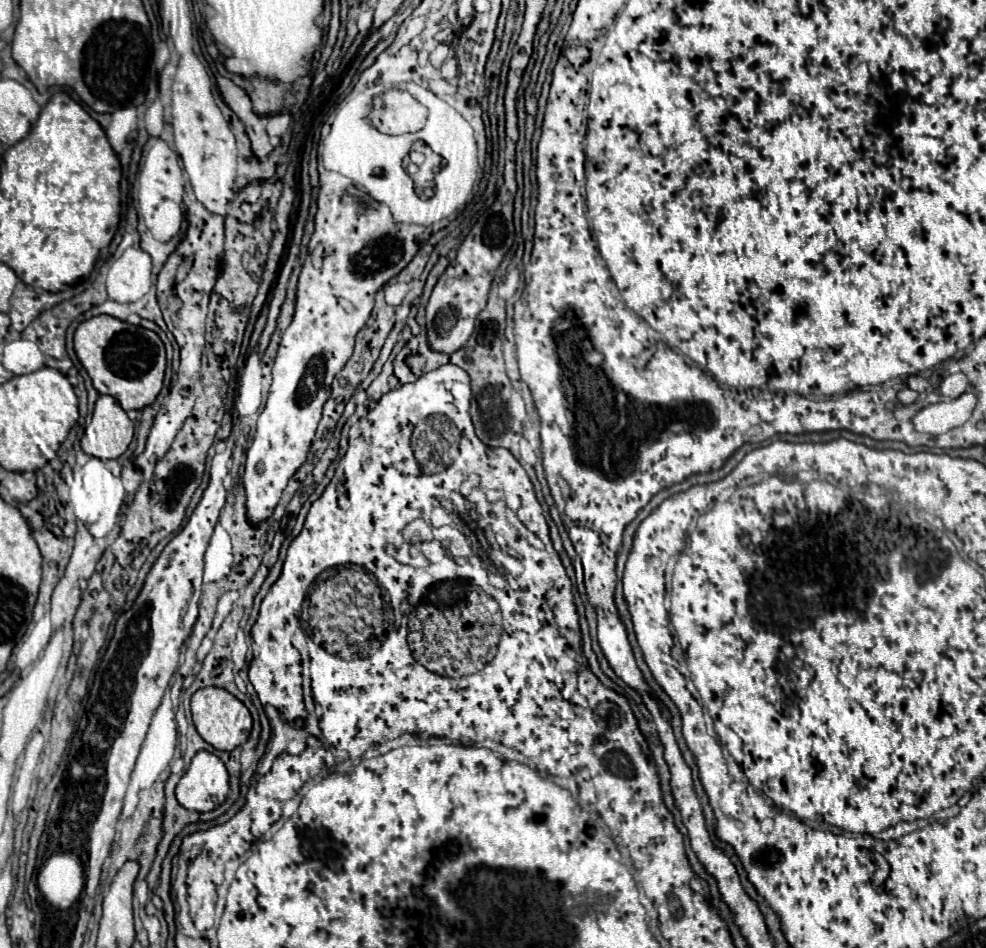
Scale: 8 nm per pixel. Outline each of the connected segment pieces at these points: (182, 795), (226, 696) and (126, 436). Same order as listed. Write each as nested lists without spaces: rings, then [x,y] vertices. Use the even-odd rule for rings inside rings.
[[[198,752],[176,786],[176,800],[186,810],[210,812],[228,796],[228,772],[212,752]]]
[[[208,686],[208,688],[202,688],[202,690],[194,692],[192,700],[190,700],[190,710],[192,710],[192,720],[194,720],[194,726],[196,726],[198,734],[208,744],[212,744],[216,750],[230,752],[236,746],[240,746],[242,742],[246,742],[246,738],[250,736],[252,716],[248,712],[248,708],[224,688]]]
[[[100,396],[94,406],[92,422],[86,426],[80,444],[88,456],[110,460],[124,454],[132,436],[134,422],[128,414],[116,404],[116,400],[112,400],[112,396]]]

